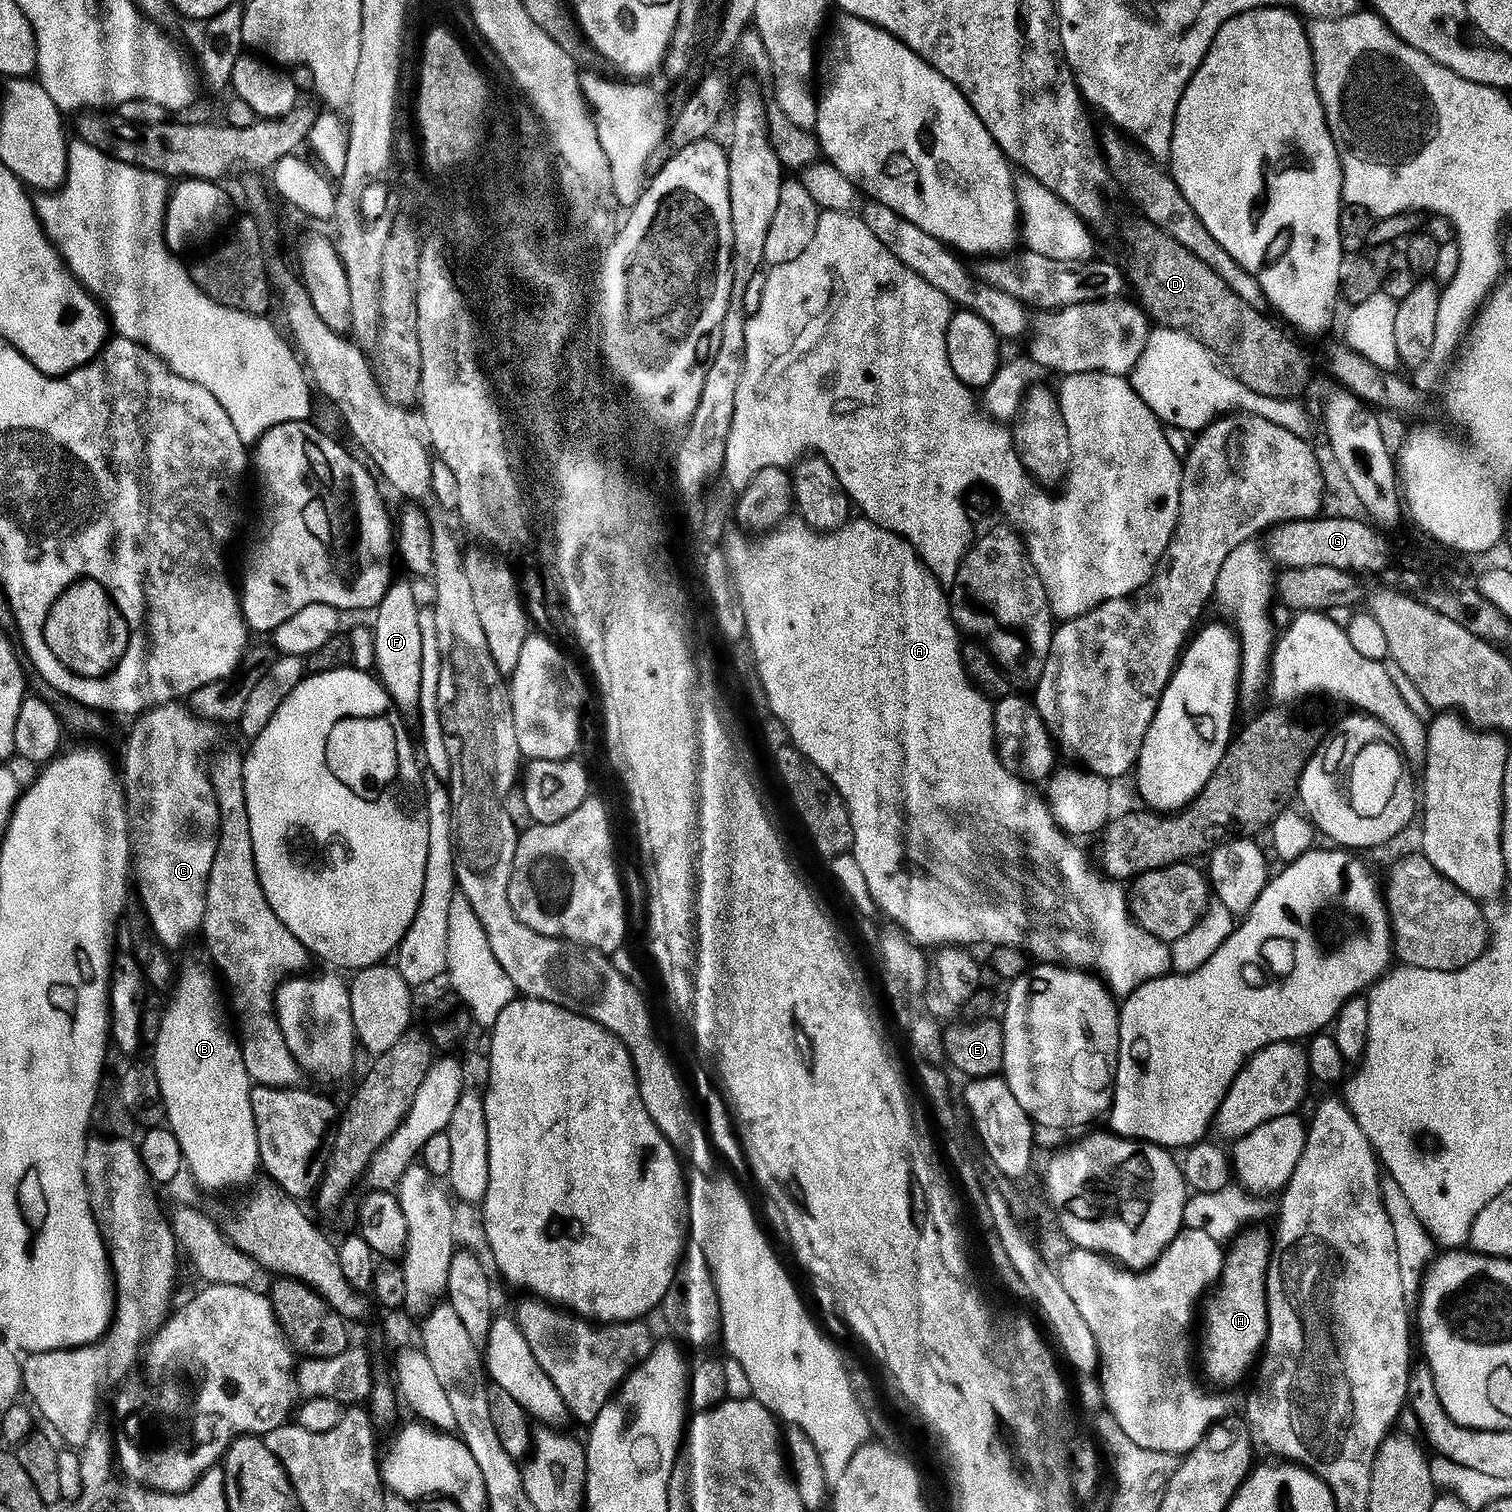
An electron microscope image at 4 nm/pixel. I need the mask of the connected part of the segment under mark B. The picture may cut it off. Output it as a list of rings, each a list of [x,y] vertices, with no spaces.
[[[188,960],[184,965],[179,965],[172,984],[176,984],[172,988],[172,997],[169,998],[168,1005],[163,1005],[160,1029],[151,1045],[150,1065],[155,1070],[158,1086],[161,1087],[167,1127],[178,1140],[187,1171],[192,1171],[193,1178],[202,1187],[220,1192],[223,1188],[236,1188],[239,1184],[246,1183],[258,1172],[259,1140],[256,1137],[254,1112],[251,1110],[251,1090],[254,1084],[248,1079],[240,1040],[230,1027],[225,1001],[224,1004],[220,1001],[220,992],[212,977],[213,969],[205,964],[200,960]]]

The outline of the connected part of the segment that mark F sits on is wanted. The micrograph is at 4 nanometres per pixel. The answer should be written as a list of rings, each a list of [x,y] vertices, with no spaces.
[[[406,578],[393,579],[392,584],[386,590],[386,594],[382,594],[380,601],[376,603],[374,615],[376,617],[370,620],[374,640],[374,672],[378,677],[384,689],[388,691],[388,696],[396,709],[405,717],[415,717],[420,710],[420,686],[422,684],[422,626],[418,626],[418,618],[420,617],[422,608],[415,604],[414,595],[411,590],[412,580]]]

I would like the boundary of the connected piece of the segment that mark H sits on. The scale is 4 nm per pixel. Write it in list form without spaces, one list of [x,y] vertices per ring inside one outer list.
[[[1252,1227],[1237,1232],[1227,1245],[1220,1279],[1202,1304],[1204,1329],[1198,1332],[1198,1364],[1204,1367],[1203,1379],[1212,1386],[1238,1383],[1247,1374],[1248,1367],[1250,1372],[1257,1363],[1264,1341],[1268,1339],[1268,1299],[1262,1280],[1268,1277],[1274,1240],[1269,1229],[1267,1232],[1264,1228]]]

